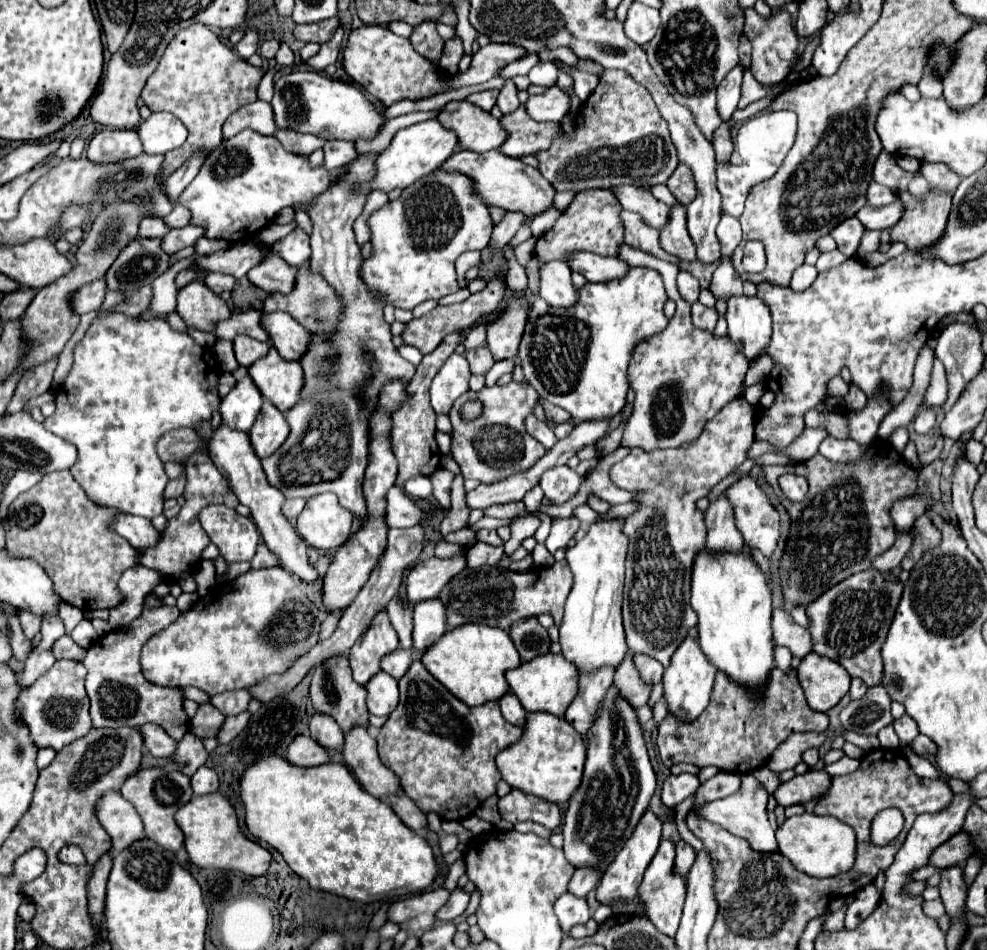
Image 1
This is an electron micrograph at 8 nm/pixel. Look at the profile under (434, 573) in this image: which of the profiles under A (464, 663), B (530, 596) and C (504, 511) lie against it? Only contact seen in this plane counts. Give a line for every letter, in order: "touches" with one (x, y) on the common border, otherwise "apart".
A: apart
B: touches (451, 579)
C: apart

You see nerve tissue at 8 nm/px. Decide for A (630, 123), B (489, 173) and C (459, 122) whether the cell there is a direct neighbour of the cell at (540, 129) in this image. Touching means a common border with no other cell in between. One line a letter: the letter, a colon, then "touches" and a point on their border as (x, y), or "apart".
A: touches (550, 144)
B: touches (509, 155)
C: touches (505, 130)

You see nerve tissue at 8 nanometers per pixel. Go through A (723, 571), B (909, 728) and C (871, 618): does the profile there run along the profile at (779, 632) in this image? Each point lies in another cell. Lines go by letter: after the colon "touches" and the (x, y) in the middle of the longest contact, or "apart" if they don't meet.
A: touches (770, 627)
B: apart
C: touches (810, 638)

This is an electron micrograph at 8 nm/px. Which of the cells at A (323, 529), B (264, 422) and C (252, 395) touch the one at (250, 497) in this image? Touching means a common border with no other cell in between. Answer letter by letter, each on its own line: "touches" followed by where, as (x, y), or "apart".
A: touches (301, 536)
B: touches (253, 447)
C: touches (234, 428)

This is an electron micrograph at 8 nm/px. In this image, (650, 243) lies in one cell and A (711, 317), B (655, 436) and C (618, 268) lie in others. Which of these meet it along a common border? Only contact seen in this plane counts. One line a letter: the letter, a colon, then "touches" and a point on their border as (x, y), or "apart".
A: apart
B: touches (649, 253)
C: apart

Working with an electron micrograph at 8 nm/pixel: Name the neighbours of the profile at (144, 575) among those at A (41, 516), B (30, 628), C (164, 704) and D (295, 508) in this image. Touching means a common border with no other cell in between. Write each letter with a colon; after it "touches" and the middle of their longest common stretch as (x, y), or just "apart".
A: touches (118, 588)
B: apart
C: touches (130, 622)
D: apart

